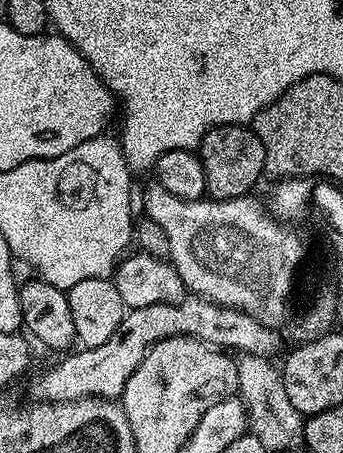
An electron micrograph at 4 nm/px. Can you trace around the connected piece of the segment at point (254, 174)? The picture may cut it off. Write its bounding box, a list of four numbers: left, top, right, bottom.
[198,125,268,201]

